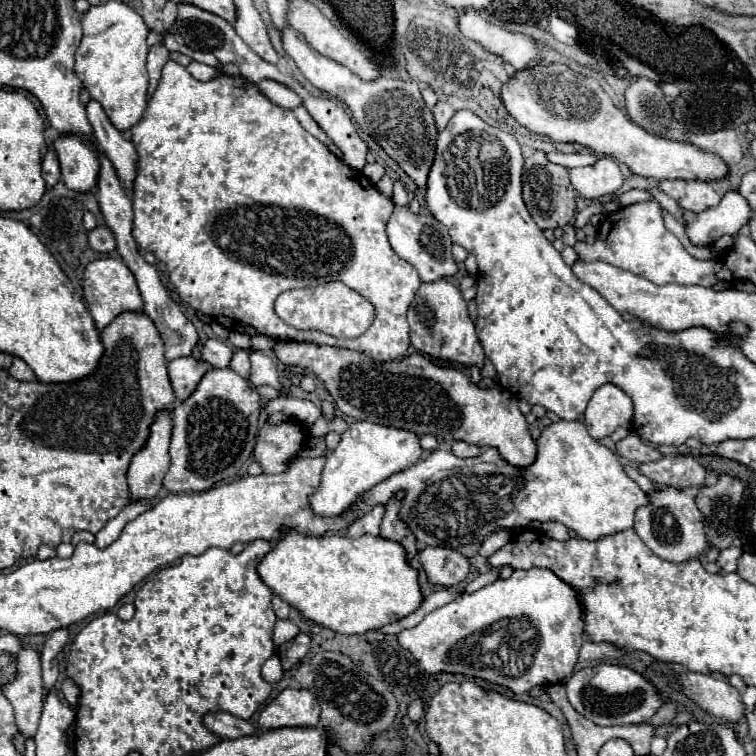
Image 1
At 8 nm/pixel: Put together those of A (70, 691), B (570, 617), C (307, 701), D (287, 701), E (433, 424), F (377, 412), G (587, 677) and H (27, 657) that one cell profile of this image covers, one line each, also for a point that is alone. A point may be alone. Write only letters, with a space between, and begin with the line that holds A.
A
B
C D
E F
G
H

